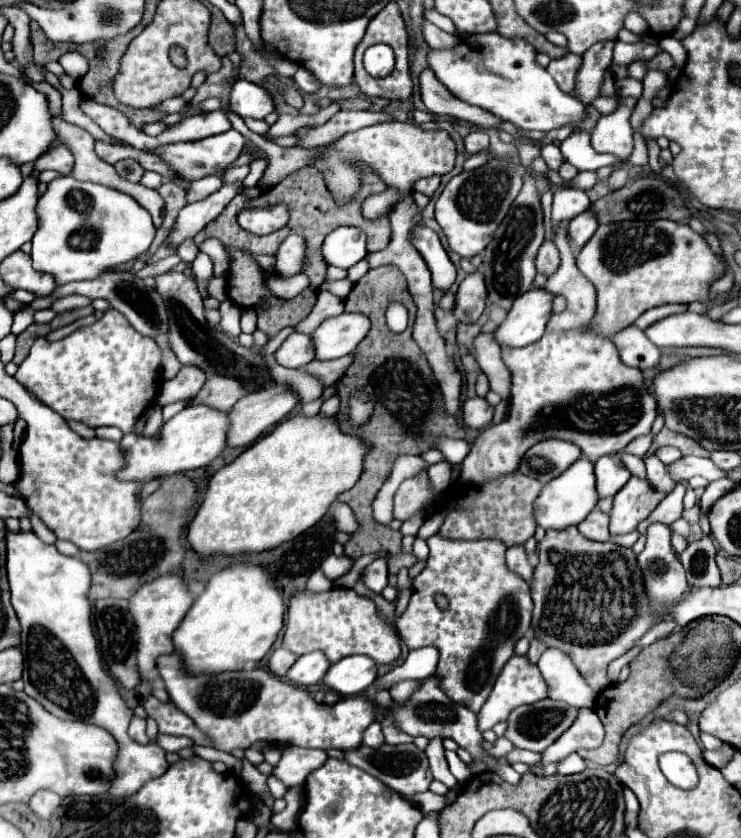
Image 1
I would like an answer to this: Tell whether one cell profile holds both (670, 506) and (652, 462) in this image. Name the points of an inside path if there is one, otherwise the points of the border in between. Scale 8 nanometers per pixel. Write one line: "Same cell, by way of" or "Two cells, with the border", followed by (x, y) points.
Two cells, with the border (663, 496), (670, 494), (670, 492), (674, 490), (674, 488), (676, 487), (676, 484)

